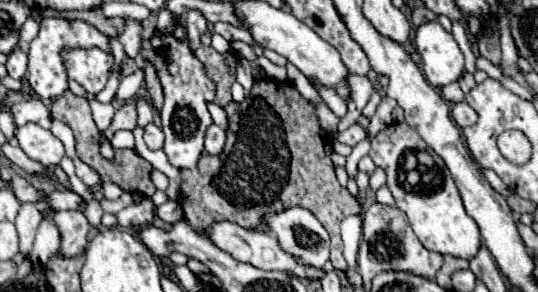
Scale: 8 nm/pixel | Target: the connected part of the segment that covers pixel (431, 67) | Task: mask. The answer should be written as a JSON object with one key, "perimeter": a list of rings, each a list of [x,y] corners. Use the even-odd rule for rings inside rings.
{"perimeter":[[[429,21],[415,31],[415,47],[423,61],[423,73],[435,89],[455,83],[463,75],[463,53],[451,33],[437,21]]]}

